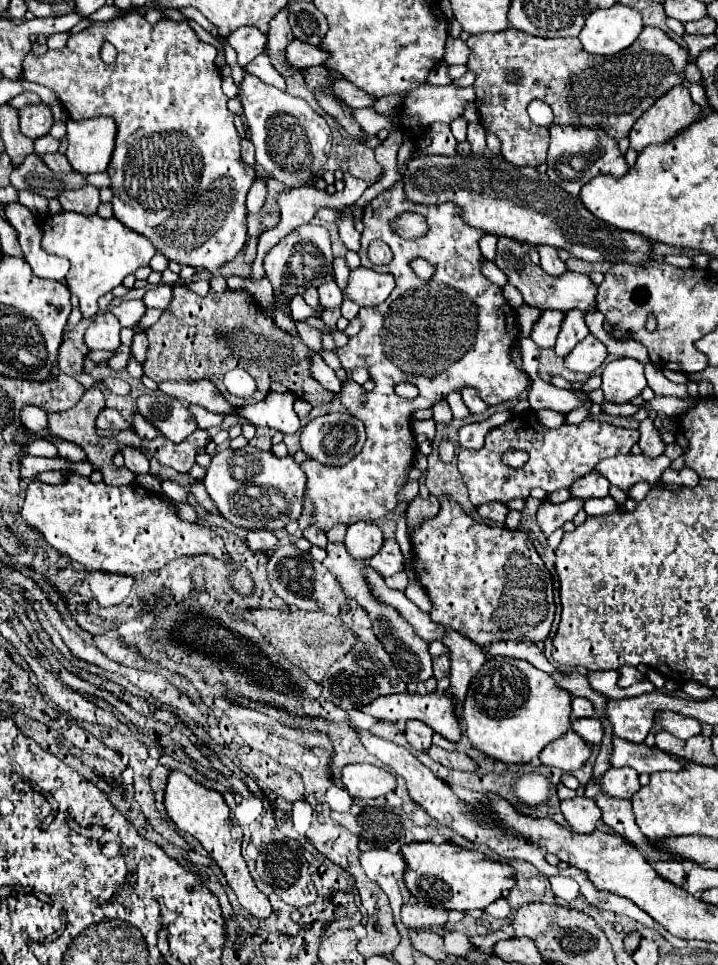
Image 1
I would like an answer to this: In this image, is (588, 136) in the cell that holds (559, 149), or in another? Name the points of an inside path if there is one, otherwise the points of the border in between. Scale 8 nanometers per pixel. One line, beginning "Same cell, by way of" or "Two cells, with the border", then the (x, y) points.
Same cell, by way of (573, 141)

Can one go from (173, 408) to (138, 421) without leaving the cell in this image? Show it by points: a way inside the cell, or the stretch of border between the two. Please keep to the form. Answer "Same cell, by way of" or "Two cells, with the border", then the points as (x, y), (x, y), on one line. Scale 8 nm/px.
Two cells, with the border (136, 412), (139, 412), (147, 421), (149, 421), (149, 423), (152, 423), (154, 425), (154, 428), (157, 428), (158, 432), (162, 433), (162, 436)

